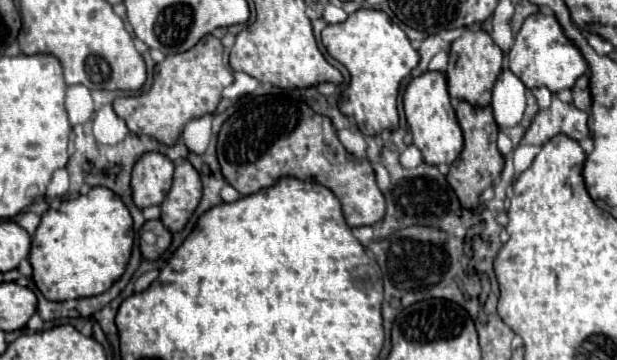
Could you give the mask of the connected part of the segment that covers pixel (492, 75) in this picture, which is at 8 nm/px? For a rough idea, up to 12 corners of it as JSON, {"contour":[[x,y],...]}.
{"contour":[[468,30],[457,55],[451,97],[485,107],[503,51],[491,35]]}

